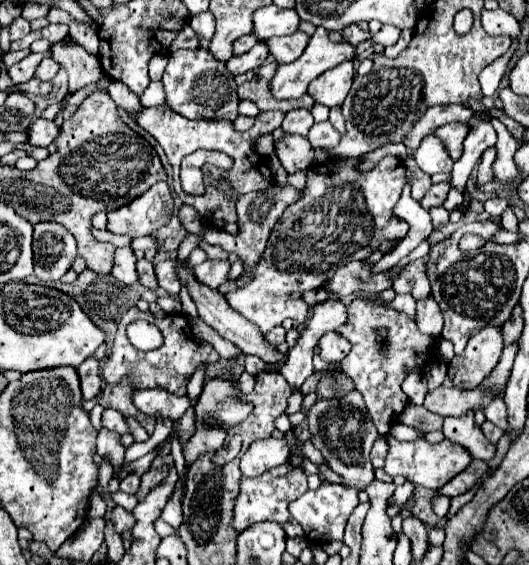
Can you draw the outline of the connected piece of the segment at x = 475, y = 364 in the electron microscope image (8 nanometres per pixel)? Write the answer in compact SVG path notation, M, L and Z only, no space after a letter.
M484 328L472 336L466 350L448 364L448 376L456 388L476 388L498 364L502 354L502 336L498 328Z

